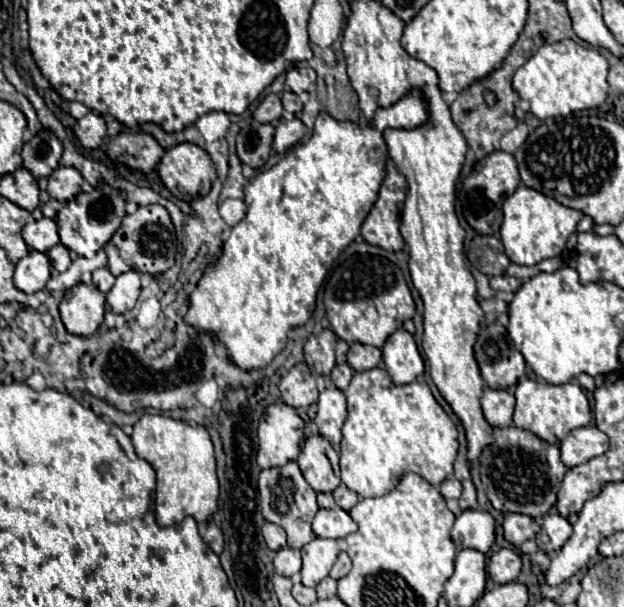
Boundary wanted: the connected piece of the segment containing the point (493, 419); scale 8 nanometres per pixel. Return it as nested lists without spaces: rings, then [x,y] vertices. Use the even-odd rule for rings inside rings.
[[[486,386],[482,394],[482,412],[492,428],[510,426],[514,412],[514,396],[506,390],[492,390]]]

